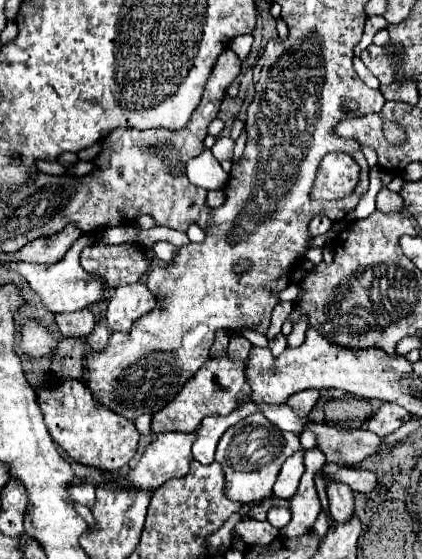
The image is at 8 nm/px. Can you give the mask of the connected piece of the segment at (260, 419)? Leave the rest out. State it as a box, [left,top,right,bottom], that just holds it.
[215,413,301,505]

